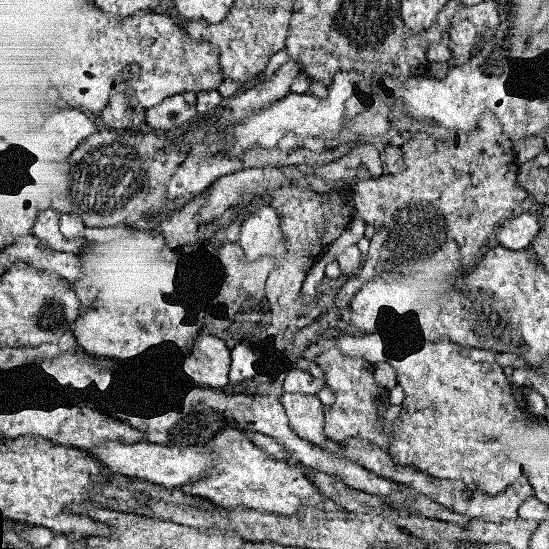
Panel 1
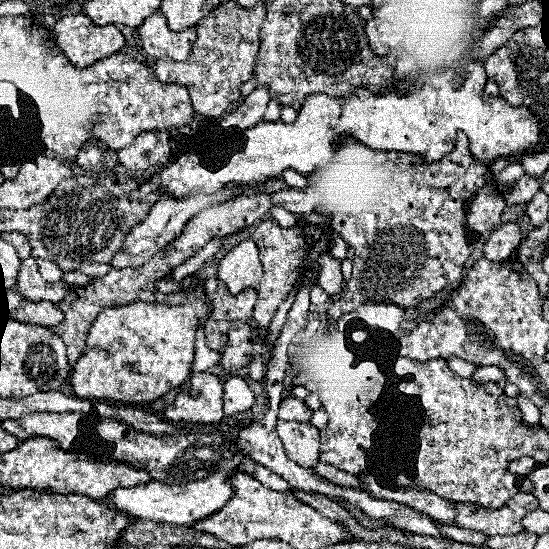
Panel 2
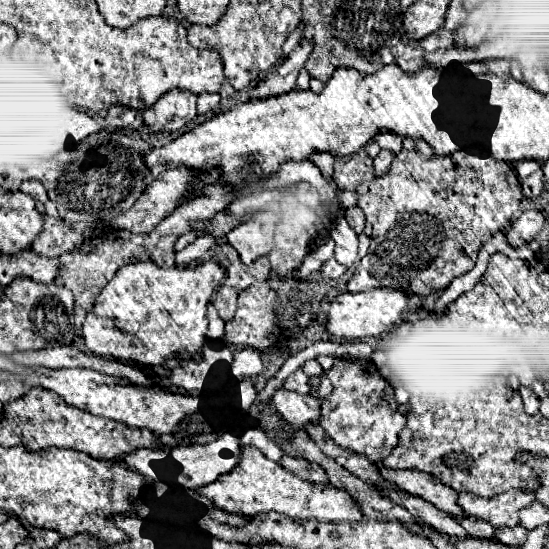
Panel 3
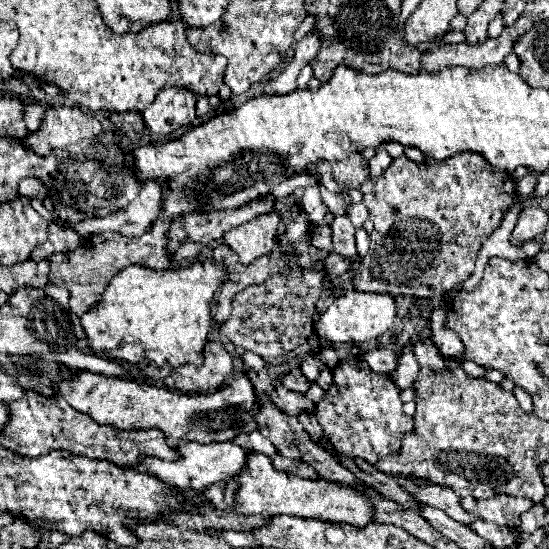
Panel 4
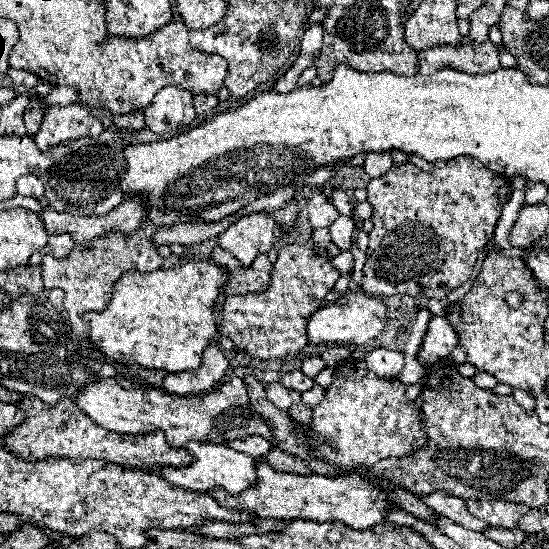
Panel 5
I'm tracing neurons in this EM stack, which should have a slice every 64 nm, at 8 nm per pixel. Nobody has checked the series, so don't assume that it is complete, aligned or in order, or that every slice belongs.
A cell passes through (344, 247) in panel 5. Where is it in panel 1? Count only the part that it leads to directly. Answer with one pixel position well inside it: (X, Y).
(351, 259)

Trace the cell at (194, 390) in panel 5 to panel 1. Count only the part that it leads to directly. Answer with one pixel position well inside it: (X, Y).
(209, 365)

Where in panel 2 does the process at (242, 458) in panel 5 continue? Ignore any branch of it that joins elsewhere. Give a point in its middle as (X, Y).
(176, 505)

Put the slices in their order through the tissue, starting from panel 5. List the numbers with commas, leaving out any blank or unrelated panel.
5, 4, 3, 2, 1

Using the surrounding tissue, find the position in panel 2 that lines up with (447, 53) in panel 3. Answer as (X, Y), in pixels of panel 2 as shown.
(415, 70)

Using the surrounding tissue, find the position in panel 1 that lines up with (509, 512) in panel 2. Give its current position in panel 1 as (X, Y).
(506, 501)

